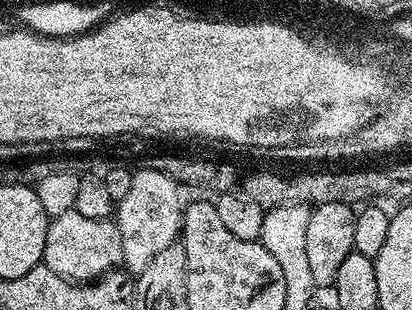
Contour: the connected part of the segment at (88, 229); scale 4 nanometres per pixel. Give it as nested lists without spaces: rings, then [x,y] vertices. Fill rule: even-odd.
[[[75,211],[57,212],[49,220],[43,264],[77,283],[91,283],[123,262],[122,235],[115,220],[87,218]]]

